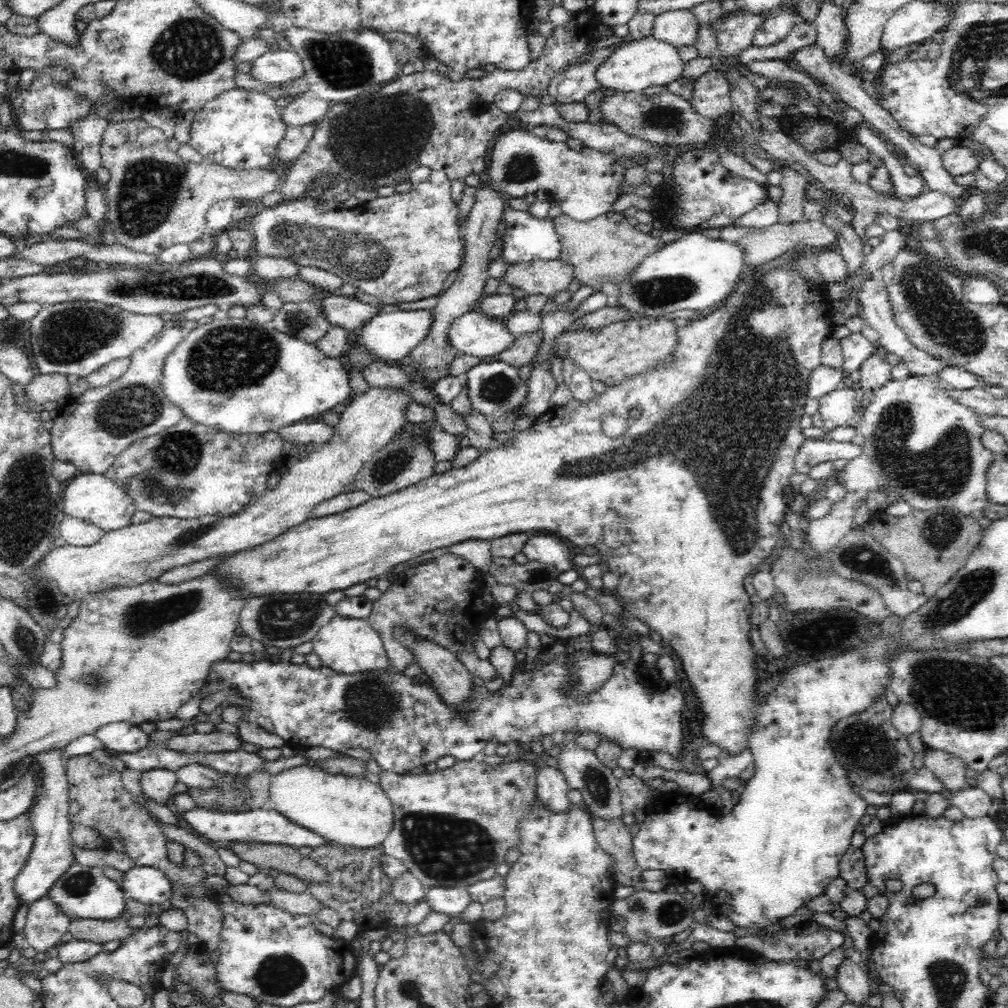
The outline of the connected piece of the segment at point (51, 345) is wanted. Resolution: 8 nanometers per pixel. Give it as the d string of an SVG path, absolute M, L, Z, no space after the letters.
M73 300L42 305L36 316L29 320L29 327L40 374L87 377L112 360L131 358L135 350L164 328L164 321L160 315L136 314L101 302Z

